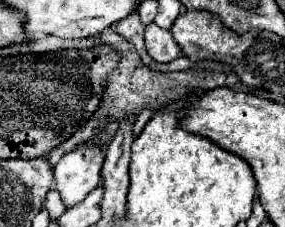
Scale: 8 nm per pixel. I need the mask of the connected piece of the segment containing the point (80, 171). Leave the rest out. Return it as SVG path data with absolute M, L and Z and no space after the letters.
M89 140L75 146L55 164L55 188L67 208L79 204L95 186L101 184L103 160L105 146L99 140Z

